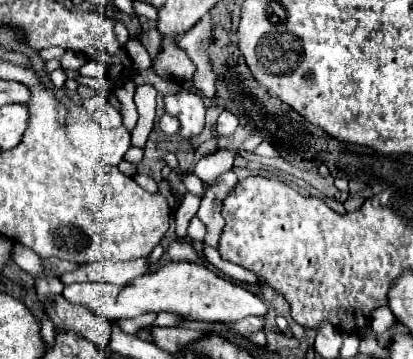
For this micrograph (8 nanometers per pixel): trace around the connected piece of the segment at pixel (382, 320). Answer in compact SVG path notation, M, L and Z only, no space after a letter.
M377 308L377 310L373 312L371 328L375 330L375 334L381 334L381 332L385 332L387 328L391 328L391 326L395 326L395 324L397 324L397 320L395 320L395 316L391 314L389 308Z

